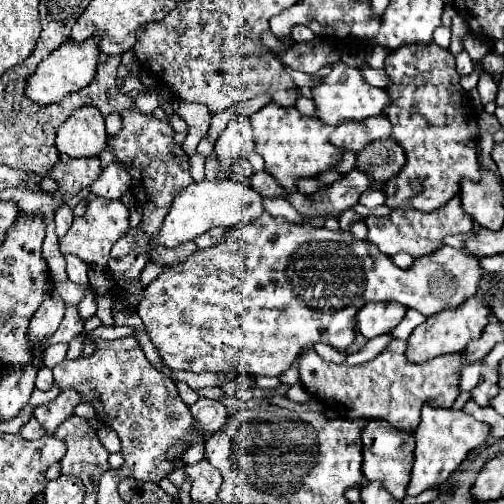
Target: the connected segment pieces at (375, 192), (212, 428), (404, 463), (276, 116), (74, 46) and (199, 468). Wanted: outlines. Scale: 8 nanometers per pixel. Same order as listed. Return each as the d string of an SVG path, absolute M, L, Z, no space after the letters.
M381 187L371 189L371 191L365 191L365 193L359 197L359 203L365 205L365 207L369 207L369 209L373 209L373 207L377 207L377 205L383 205L383 191L381 191Z
M199 399L191 407L197 433L215 433L227 423L227 409L213 399Z
M371 419L363 429L363 477L367 481L379 481L383 487L399 501L405 497L405 489L411 479L411 467L413 467L413 449L415 439L413 433L399 431L391 427L389 423L383 423L381 419Z
M269 103L251 115L251 123L255 131L255 151L263 157L265 171L269 171L277 183L291 193L297 189L297 179L315 177L331 169L331 165L343 155L343 149L329 143L329 135L335 131L335 127L319 123L315 117L301 115L293 105L279 107L277 103Z
M85 39L81 43L63 43L59 49L55 49L45 61L41 61L33 75L29 75L25 85L25 95L37 103L37 105L51 105L61 101L65 95L79 91L91 83L95 77L95 67L99 59L99 39Z
M207 461L195 465L185 465L185 477L191 479L191 499L199 503L213 503L217 499L219 487L223 483L221 473Z

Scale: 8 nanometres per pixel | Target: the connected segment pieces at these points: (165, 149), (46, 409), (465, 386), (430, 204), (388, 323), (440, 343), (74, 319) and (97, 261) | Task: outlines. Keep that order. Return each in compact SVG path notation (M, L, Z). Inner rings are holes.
M137 107L121 111L123 119L123 129L117 135L107 137L107 147L113 149L115 161L127 169L127 173L133 179L133 197L143 209L143 219L141 219L141 229L149 237L149 261L159 263L159 265L177 265L183 263L191 253L197 251L197 245L193 241L181 243L179 247L163 247L155 243L155 235L163 227L163 219L171 209L171 203L175 195L185 189L187 185L193 183L189 175L189 157L181 149L179 143L173 141L175 131L171 129L169 123L155 119L153 115L143 115L139 113Z
M67 389L67 391L61 391L59 397L47 405L39 405L33 413L35 413L35 419L47 429L47 433L51 435L55 431L55 427L59 423L63 423L63 419L69 419L75 411L75 407L81 403L81 395L77 389Z
M479 363L475 367L465 367L459 377L459 391L471 391L479 383Z
M431 43L431 45L427 45L427 47L411 47L411 45L407 45L407 47L399 47L399 49L395 49L395 51L391 51L387 57L385 57L385 71L387 71L387 77L389 77L389 85L385 87L385 91L391 95L391 103L383 109L383 115L391 121L391 125L393 125L393 131L391 131L391 139L393 141L397 141L401 147L403 147L403 151L405 151L405 165L403 165L403 169L399 171L399 175L395 175L393 179L389 179L387 183L385 183L385 187L383 187L383 191L385 191L385 205L389 207L389 209L417 209L417 211L425 211L425 213L429 213L429 211L435 211L435 209L439 209L439 207L443 207L453 195L457 195L459 193L459 179L463 179L463 177L469 177L469 179L473 179L473 181L479 181L479 161L477 161L477 143L475 143L475 139L479 137L479 129L477 129L477 119L475 119L475 107L471 105L471 97L467 95L467 91L459 85L459 73L457 73L457 69L455 69L455 57L451 55L451 51L447 51L447 49L441 49L441 47L437 47L435 43Z
M367 303L357 315L357 327L365 339L389 333L401 323L407 307L399 303Z
M471 297L465 303L461 303L457 309L439 311L431 317L427 317L421 325L413 329L413 333L407 339L407 359L411 363L423 363L429 359L435 359L439 355L447 353L459 353L471 339L479 339L483 327L489 323L491 311L479 303L479 297Z
M67 305L65 317L63 317L57 333L51 339L47 339L47 343L41 349L45 349L51 343L57 343L57 341L71 341L73 337L77 337L81 333L83 333L83 319L79 317L79 311L75 305Z
M97 197L87 205L85 215L77 217L71 229L65 233L65 237L59 239L59 251L63 255L75 255L88 265L105 267L109 261L109 251L123 235L123 231L127 231L127 223L129 223L129 213L121 201L109 201L109 199Z

